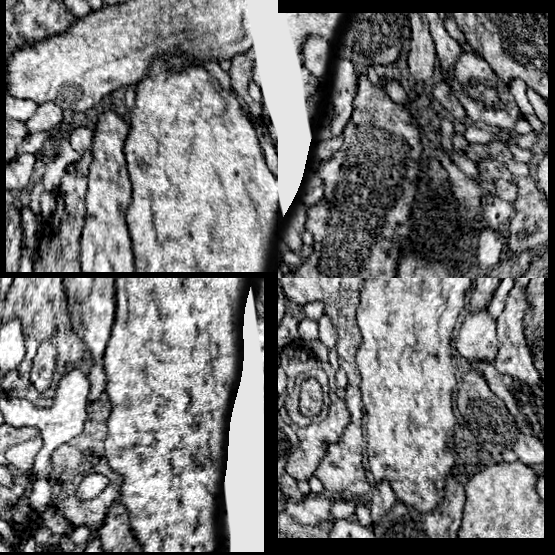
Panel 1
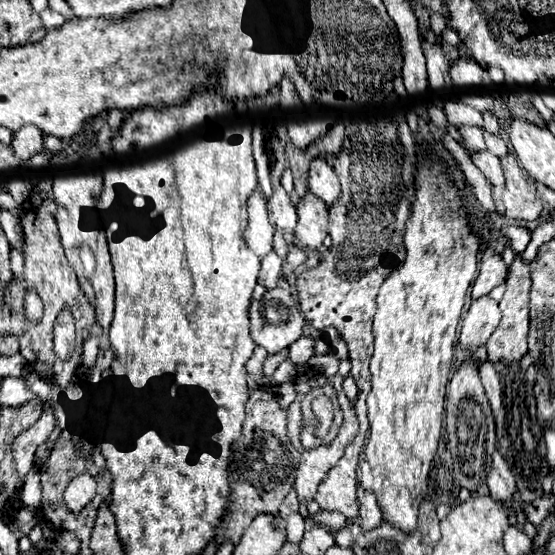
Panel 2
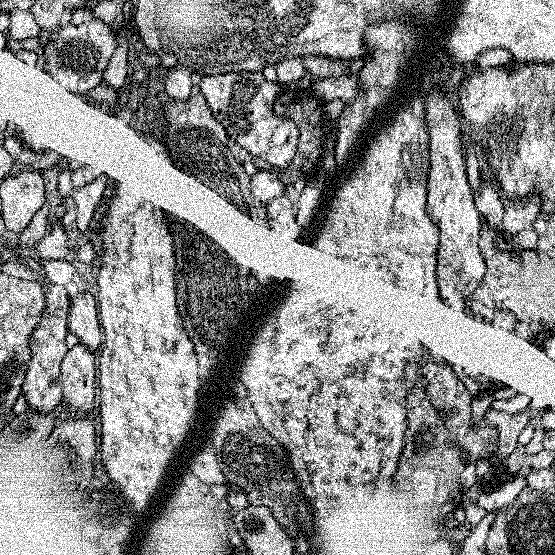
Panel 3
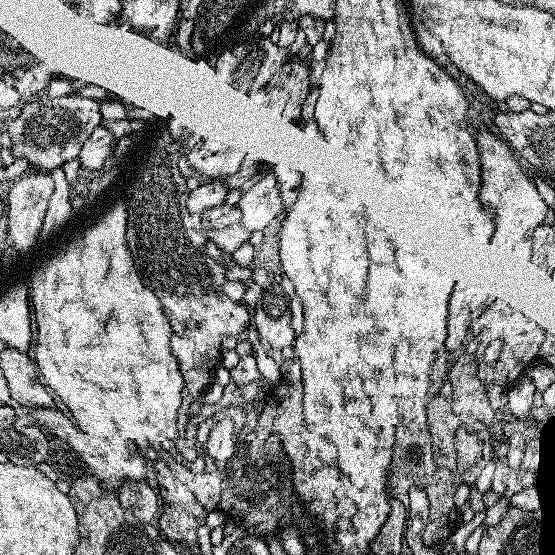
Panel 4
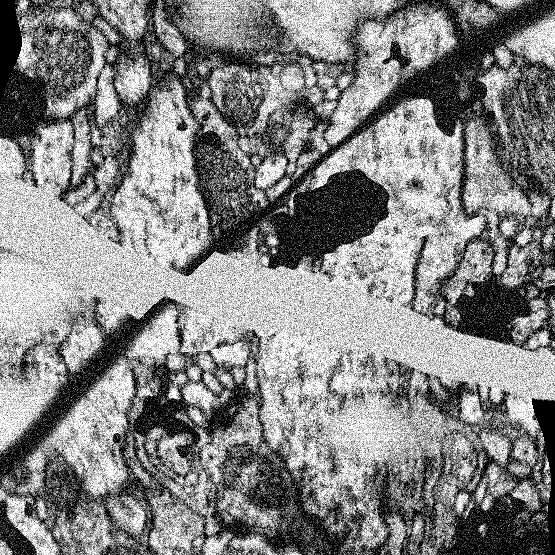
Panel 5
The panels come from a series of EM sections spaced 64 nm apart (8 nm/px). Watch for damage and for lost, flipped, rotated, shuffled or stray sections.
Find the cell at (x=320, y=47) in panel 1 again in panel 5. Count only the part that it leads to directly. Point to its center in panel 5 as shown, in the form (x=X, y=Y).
(x=291, y=78)

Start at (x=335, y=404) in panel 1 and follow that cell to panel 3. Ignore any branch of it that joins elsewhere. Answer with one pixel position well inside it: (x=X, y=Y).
(x=202, y=464)

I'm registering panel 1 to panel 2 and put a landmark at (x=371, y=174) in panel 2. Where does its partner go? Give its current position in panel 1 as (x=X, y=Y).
(x=364, y=180)

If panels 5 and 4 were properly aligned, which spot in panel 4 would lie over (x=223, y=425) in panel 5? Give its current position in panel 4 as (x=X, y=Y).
(x=271, y=402)

